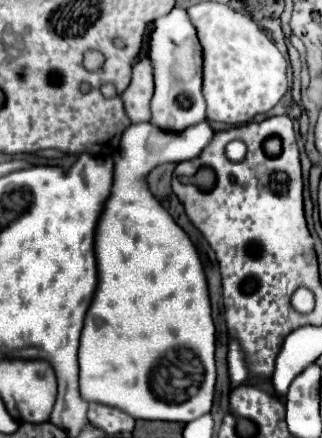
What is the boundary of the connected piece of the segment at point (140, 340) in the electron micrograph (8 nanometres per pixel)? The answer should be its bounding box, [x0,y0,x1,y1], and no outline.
[78,122,214,422]

